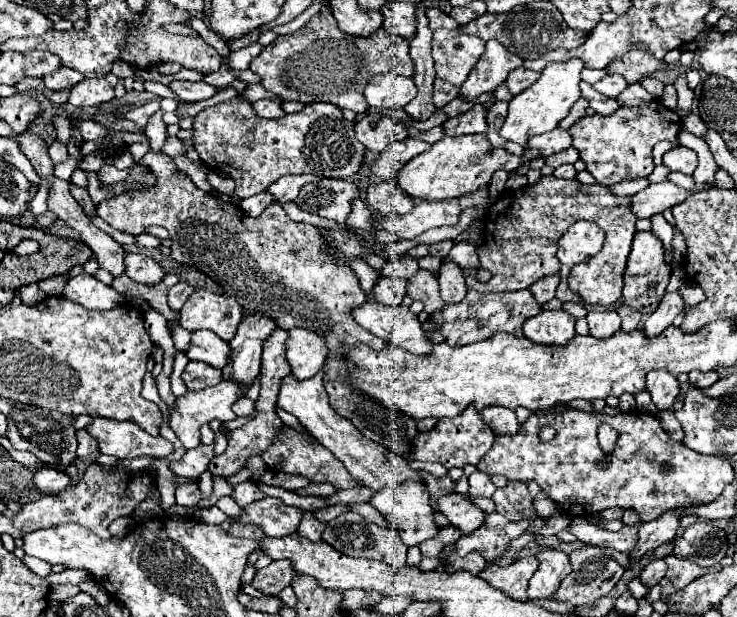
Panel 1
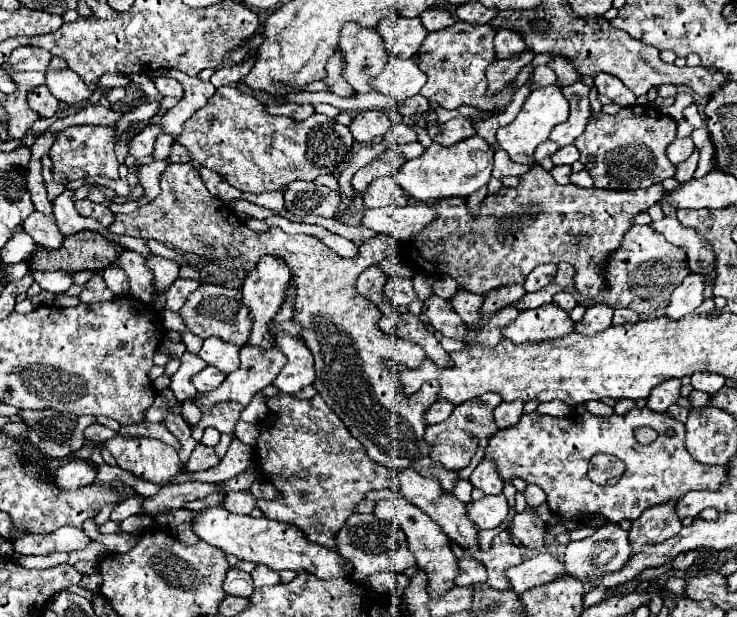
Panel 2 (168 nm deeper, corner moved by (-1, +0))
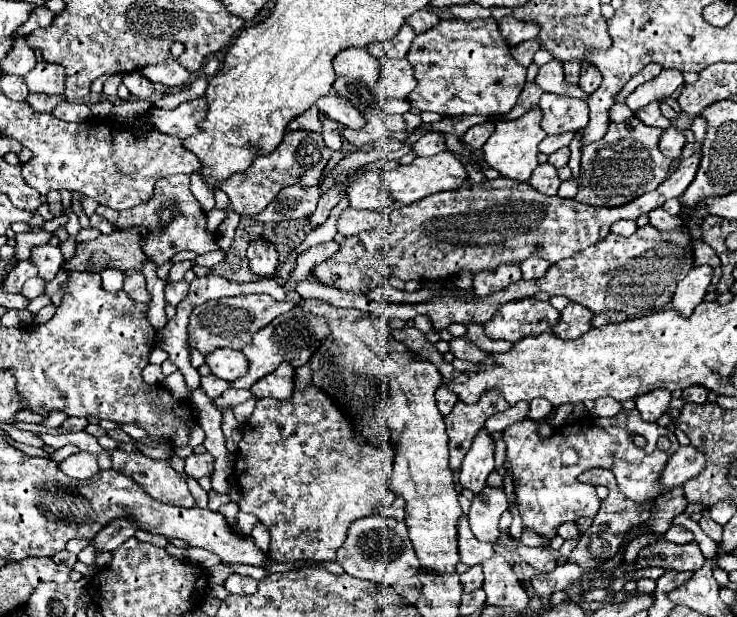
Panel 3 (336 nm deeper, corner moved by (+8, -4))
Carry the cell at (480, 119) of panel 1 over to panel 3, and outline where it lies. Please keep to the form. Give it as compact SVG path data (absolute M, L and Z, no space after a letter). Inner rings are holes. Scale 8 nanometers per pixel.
M426 133L422 139L418 139L412 147L416 151L416 155L424 155L424 157L432 157L438 155L446 149L446 135L444 133Z

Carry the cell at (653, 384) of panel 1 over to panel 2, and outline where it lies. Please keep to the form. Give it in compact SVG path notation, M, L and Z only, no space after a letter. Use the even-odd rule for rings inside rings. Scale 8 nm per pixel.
M669 379L663 381L653 389L653 393L647 399L647 407L657 413L665 413L673 403L677 403L681 391L681 381L679 379Z

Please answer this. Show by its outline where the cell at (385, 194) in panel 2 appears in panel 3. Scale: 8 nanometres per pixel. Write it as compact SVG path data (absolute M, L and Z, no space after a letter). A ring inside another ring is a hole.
M380 171L362 173L360 181L348 187L348 199L352 209L386 209L394 205L394 199L382 189Z

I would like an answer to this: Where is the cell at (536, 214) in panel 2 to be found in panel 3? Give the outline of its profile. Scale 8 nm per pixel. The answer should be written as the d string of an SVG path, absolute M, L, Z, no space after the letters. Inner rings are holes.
M692 155L652 193L644 193L620 207L594 207L576 199L544 195L528 181L520 183L508 177L498 177L472 185L466 181L452 193L436 193L416 205L384 209L384 225L346 237L340 251L312 269L324 283L342 291L368 293L386 283L390 275L402 281L448 281L462 271L472 275L494 271L498 265L520 265L528 257L542 257L550 263L572 257L586 247L602 241L610 233L610 225L618 219L638 219L640 211L652 211L664 201L686 191L696 175L700 155Z

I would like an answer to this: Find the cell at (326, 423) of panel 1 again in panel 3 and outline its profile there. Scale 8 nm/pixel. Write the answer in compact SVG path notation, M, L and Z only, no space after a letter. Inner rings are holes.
M462 515L458 519L458 553L460 553L460 561L462 563L466 563L466 565L478 565L478 563L486 561L494 553L492 547L494 547L492 543L476 541L474 533L470 531L466 515Z

